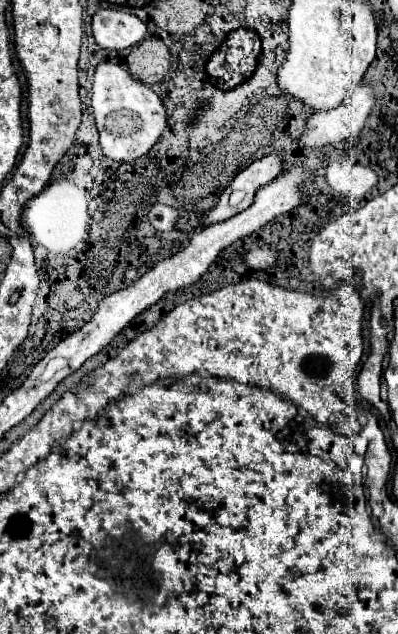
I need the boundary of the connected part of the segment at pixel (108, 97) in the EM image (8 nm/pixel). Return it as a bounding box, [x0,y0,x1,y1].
[91,61,167,163]

